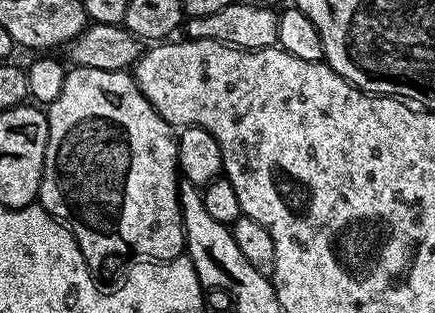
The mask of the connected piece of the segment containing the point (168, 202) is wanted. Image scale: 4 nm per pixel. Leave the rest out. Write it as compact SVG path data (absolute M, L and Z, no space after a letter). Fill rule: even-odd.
M74 67L69 70L64 79L64 87L59 97L48 106L48 147L42 172L42 186L38 192L38 201L51 218L57 219L73 233L78 241L80 251L88 263L90 272L98 275L105 267L106 261L113 257L126 257L129 253L138 259L152 261L173 261L175 257L183 256L186 248L186 232L182 226L182 203L180 200L180 174L178 171L178 138L175 130L154 110L154 105L142 93L142 88L133 76L126 71L100 71L96 67Z

